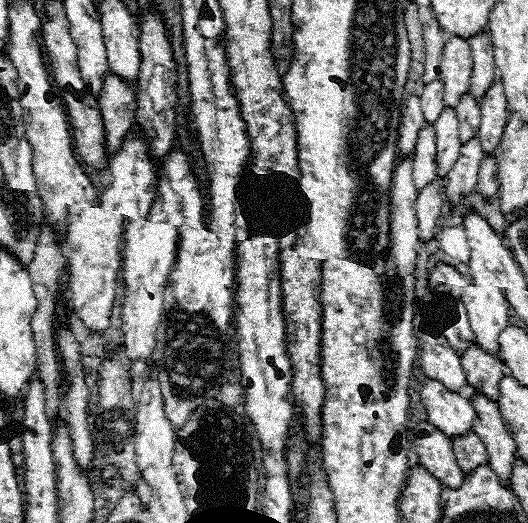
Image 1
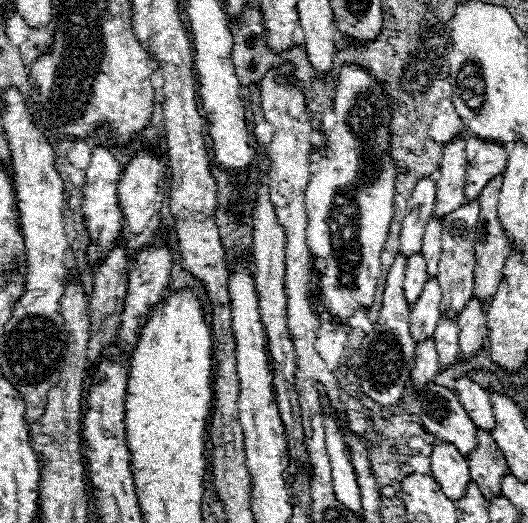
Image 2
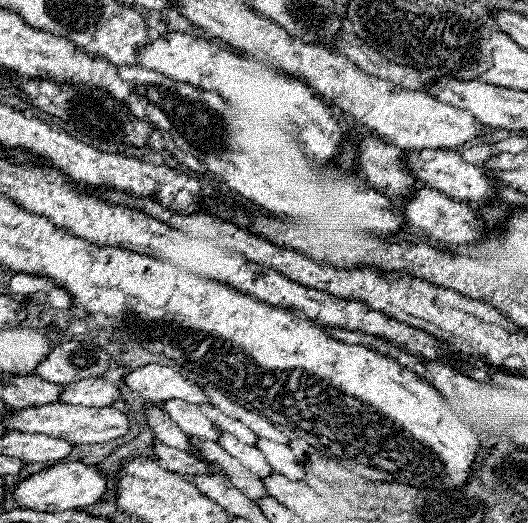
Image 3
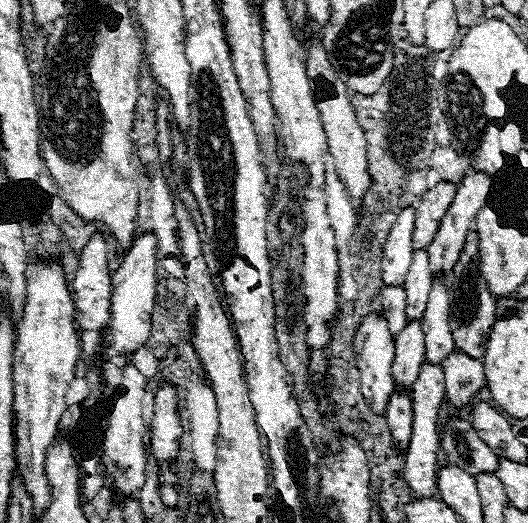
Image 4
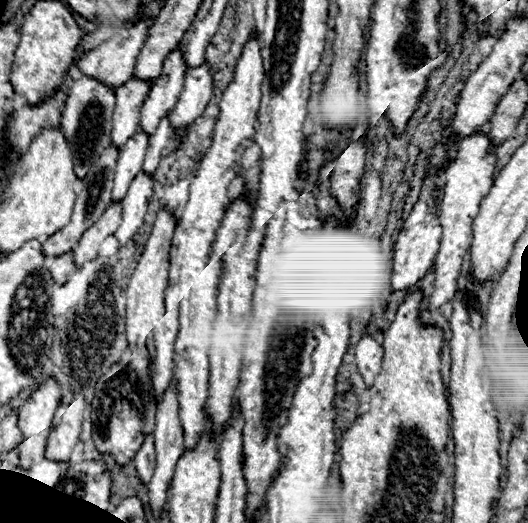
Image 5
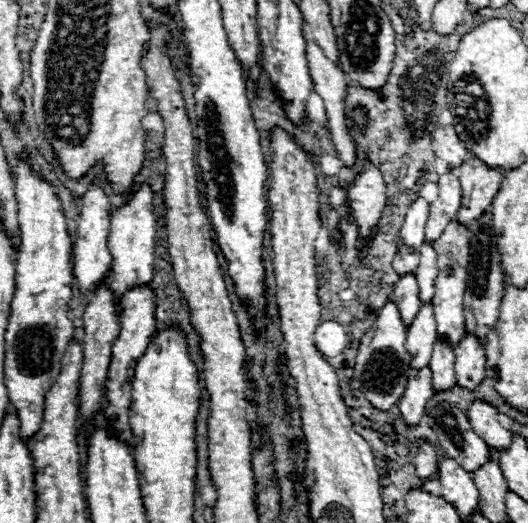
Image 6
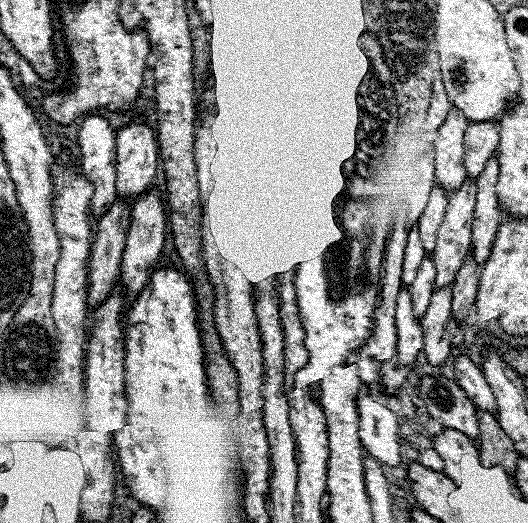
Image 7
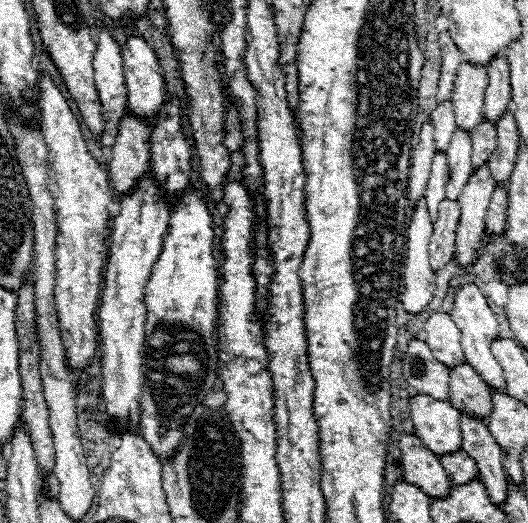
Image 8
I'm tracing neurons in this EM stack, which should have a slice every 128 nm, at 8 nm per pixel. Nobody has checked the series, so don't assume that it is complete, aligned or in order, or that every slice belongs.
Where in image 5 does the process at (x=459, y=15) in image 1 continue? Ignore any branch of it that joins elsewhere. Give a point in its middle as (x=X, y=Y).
(x=0, y=327)

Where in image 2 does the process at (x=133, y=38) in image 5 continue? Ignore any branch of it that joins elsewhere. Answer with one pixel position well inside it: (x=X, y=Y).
(x=473, y=323)

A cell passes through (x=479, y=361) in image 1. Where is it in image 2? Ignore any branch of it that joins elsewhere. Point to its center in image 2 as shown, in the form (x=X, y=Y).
(x=487, y=464)

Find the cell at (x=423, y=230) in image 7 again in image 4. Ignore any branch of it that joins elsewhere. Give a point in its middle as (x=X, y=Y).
(x=419, y=285)

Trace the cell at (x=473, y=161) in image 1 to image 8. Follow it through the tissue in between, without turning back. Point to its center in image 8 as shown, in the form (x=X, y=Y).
(x=476, y=196)

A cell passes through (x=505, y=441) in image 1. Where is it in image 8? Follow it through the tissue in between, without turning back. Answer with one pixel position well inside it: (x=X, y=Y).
(x=478, y=441)

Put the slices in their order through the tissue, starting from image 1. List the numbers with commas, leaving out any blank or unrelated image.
1, 8, 3, 7, 2, 6, 4, 5

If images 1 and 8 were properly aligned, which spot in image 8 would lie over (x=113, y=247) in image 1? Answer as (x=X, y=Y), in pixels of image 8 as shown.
(x=97, y=245)

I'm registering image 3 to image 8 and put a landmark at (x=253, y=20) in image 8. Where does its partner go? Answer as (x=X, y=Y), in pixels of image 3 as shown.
(x=485, y=365)

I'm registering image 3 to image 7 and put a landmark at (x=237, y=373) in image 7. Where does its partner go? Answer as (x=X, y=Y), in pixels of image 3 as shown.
(x=185, y=202)

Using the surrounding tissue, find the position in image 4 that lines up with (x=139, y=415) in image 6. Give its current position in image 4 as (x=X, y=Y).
(x=145, y=428)

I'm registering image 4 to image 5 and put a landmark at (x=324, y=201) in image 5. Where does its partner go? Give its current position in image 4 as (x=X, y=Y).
(x=229, y=327)

